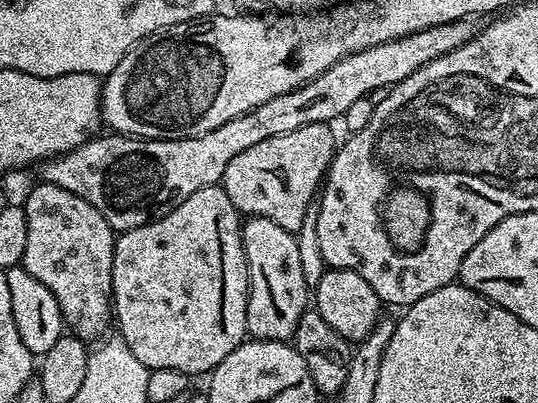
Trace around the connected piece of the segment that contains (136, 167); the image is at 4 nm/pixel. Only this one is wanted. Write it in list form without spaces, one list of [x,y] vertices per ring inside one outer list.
[[[472,18],[454,20],[448,24],[438,24],[434,27],[422,28],[418,32],[414,32],[410,36],[402,36],[398,40],[386,40],[382,44],[374,44],[374,48],[366,48],[362,52],[347,54],[342,60],[338,60],[338,64],[326,68],[326,72],[322,72],[322,76],[310,80],[302,88],[291,90],[286,96],[274,96],[274,100],[266,100],[266,104],[262,104],[258,108],[254,108],[234,120],[226,120],[226,124],[222,124],[222,128],[214,128],[214,132],[206,132],[202,136],[194,136],[193,138],[133,138],[131,134],[104,132],[99,136],[89,137],[87,142],[84,142],[70,152],[59,154],[56,158],[47,158],[47,160],[35,167],[34,173],[37,174],[37,179],[40,182],[49,182],[58,188],[66,188],[66,192],[74,192],[74,196],[82,196],[90,204],[94,204],[94,208],[98,208],[98,212],[102,212],[104,219],[111,224],[113,231],[123,232],[130,228],[138,228],[142,224],[152,222],[155,218],[166,216],[166,212],[170,212],[178,204],[182,204],[182,200],[186,200],[186,196],[194,196],[194,192],[198,192],[198,188],[217,185],[223,179],[226,172],[226,164],[230,164],[230,160],[234,160],[234,156],[238,156],[238,152],[246,152],[246,148],[254,148],[254,144],[262,144],[262,140],[270,140],[270,136],[278,136],[282,132],[294,132],[294,128],[306,128],[306,124],[318,124],[319,122],[335,123],[335,118],[336,121],[343,119],[345,112],[350,108],[350,104],[354,104],[354,100],[362,100],[363,98],[375,95],[375,90],[380,90],[379,92],[387,91],[389,88],[397,86],[402,80],[406,80],[406,76],[418,72],[418,68],[430,64],[430,60],[438,60],[442,56],[446,56],[450,52],[462,48],[462,44],[466,44],[471,38],[475,38],[480,33],[482,29],[481,23],[478,24],[476,22],[479,21]]]

